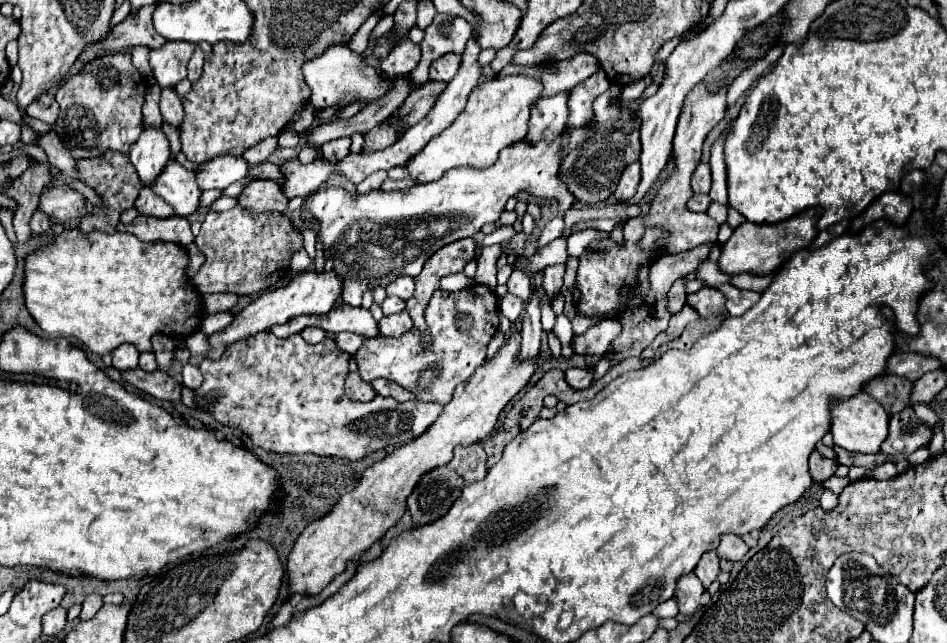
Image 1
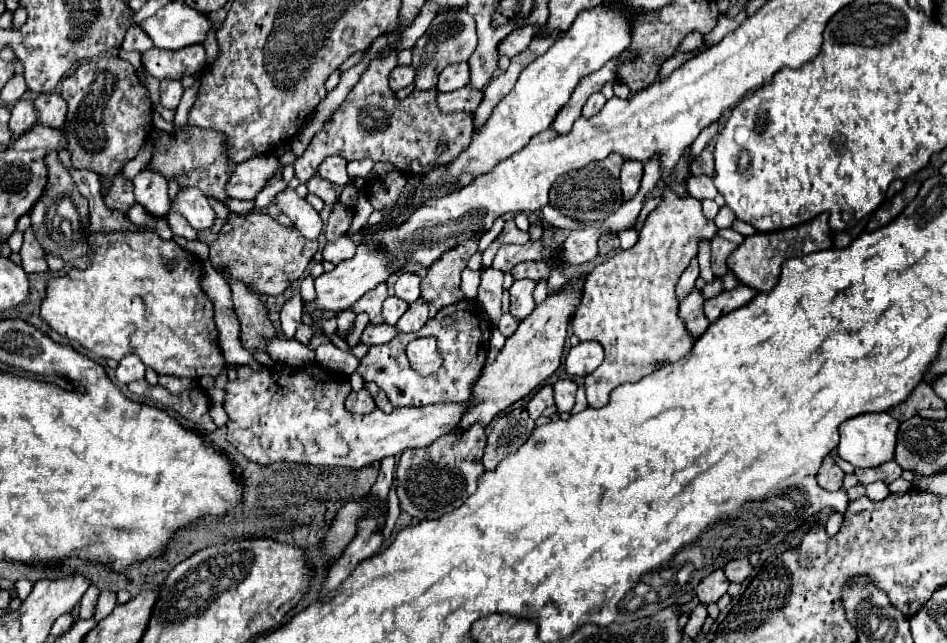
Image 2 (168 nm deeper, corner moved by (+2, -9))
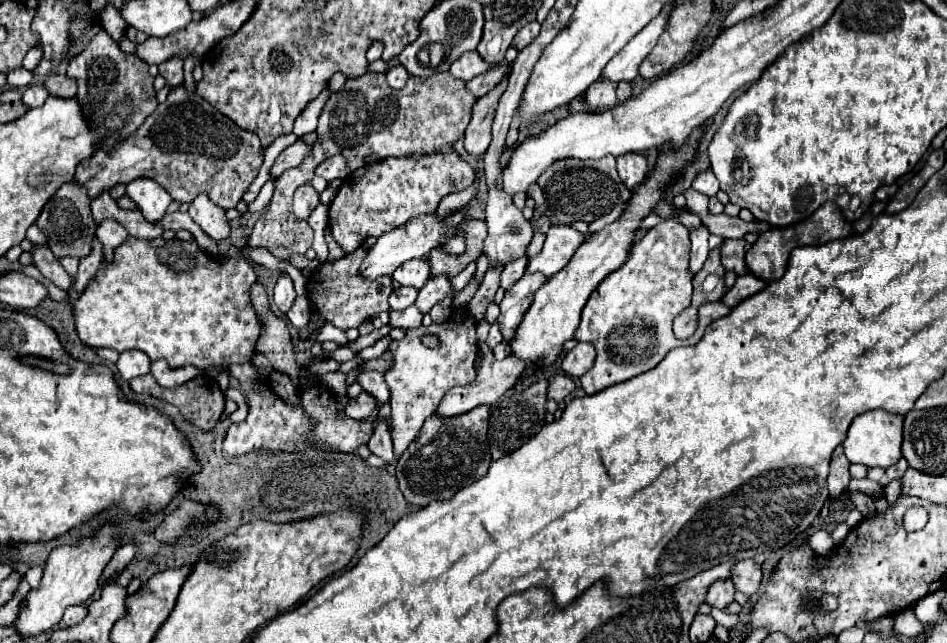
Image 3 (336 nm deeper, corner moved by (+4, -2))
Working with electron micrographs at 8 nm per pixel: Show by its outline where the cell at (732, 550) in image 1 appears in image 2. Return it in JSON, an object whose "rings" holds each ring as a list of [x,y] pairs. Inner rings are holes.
{"rings":[[[733,559],[725,565],[723,571],[731,583],[743,583],[745,579],[751,577],[753,565],[749,563],[749,559]]]}

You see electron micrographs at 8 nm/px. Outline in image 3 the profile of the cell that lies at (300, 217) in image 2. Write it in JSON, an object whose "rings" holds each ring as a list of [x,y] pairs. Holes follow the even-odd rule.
{"rings":[[[299,186],[295,190],[295,196],[293,196],[293,214],[299,218],[299,220],[307,220],[309,214],[313,212],[313,208],[319,204],[319,194],[309,186]]]}

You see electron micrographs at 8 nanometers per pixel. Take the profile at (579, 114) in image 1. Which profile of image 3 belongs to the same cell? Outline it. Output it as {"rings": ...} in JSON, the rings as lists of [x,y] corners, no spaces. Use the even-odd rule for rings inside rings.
{"rings":[[[597,80],[587,92],[585,92],[585,104],[589,110],[599,110],[605,106],[613,106],[617,102],[615,96],[615,82],[609,80]]]}

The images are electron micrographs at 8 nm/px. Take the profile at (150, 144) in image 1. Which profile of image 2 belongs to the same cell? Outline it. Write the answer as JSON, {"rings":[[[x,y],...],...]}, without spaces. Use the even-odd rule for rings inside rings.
{"rings":[[[141,171],[133,179],[133,195],[139,205],[153,217],[163,217],[169,211],[169,195],[167,195],[167,181],[153,171]]]}

